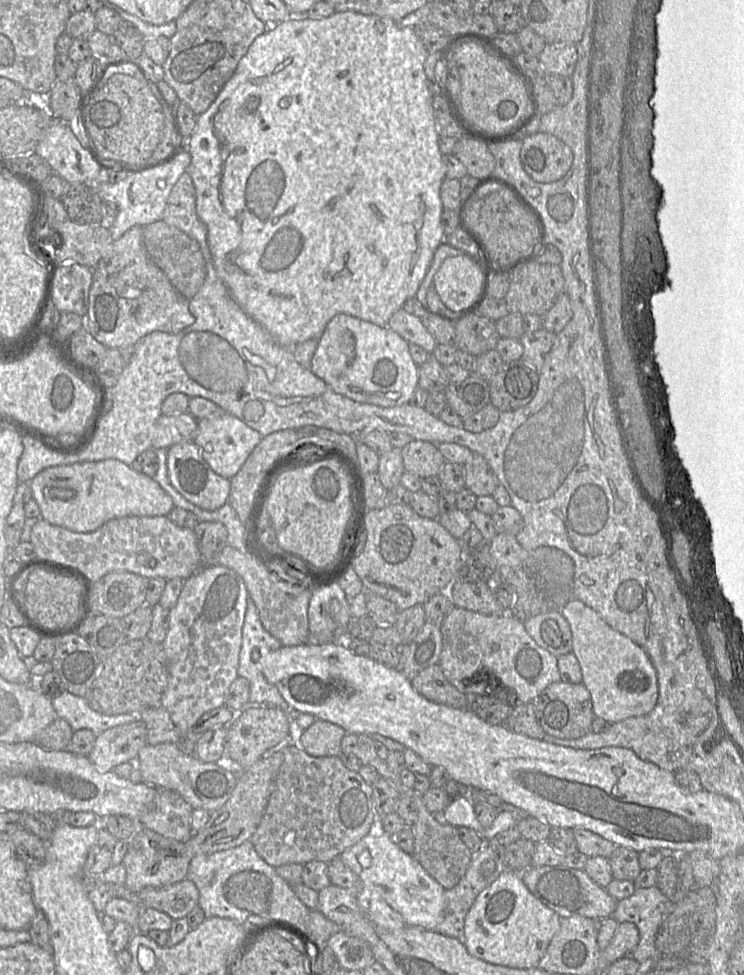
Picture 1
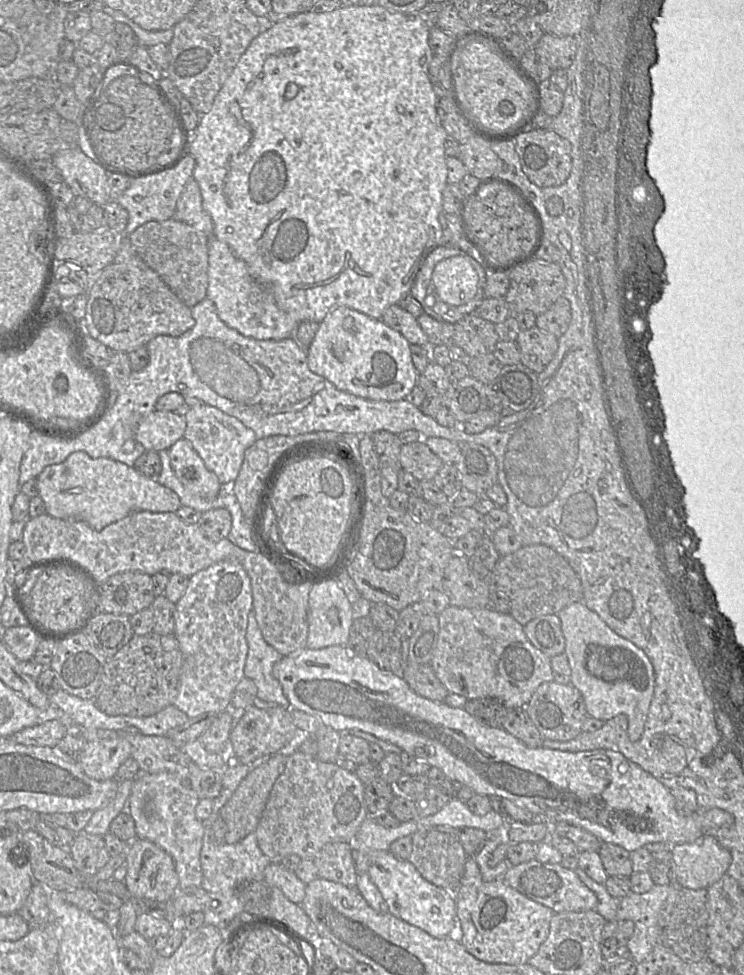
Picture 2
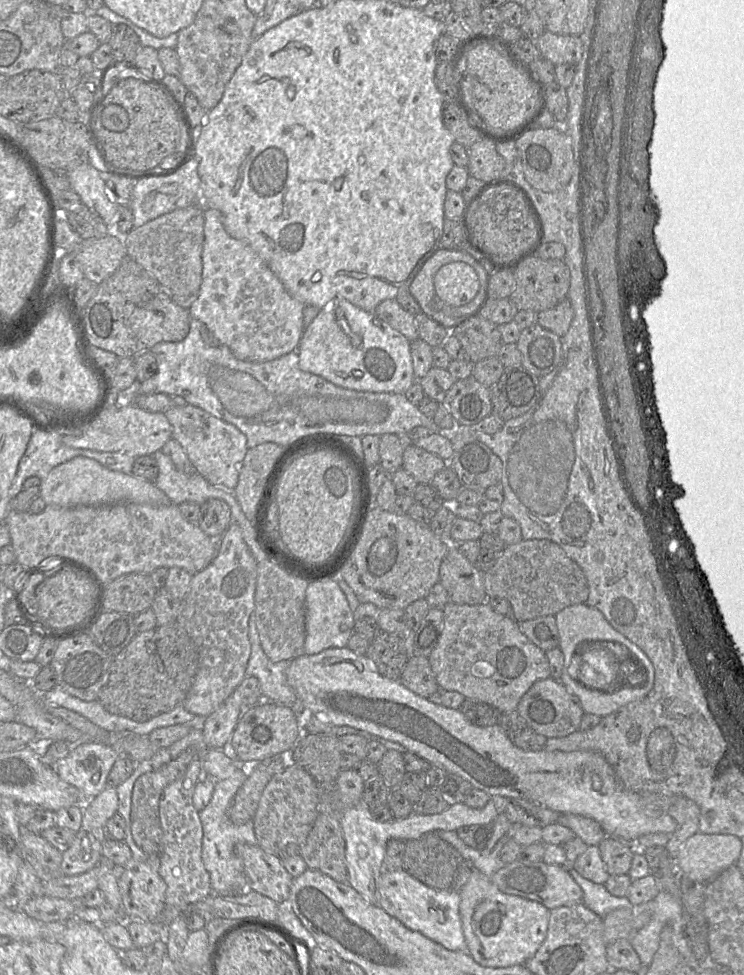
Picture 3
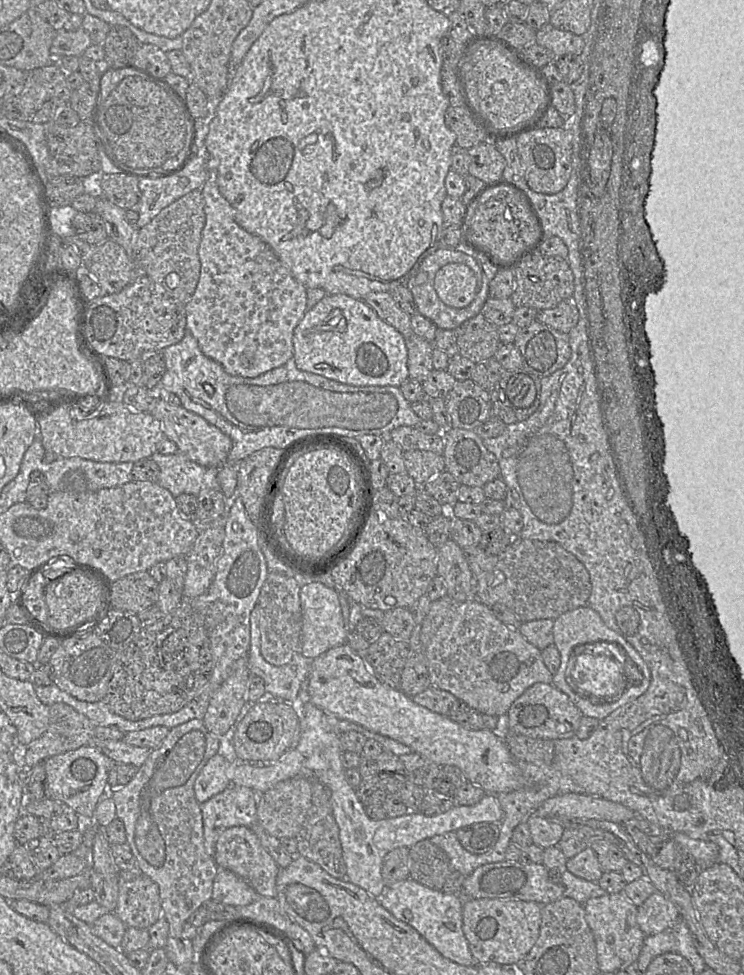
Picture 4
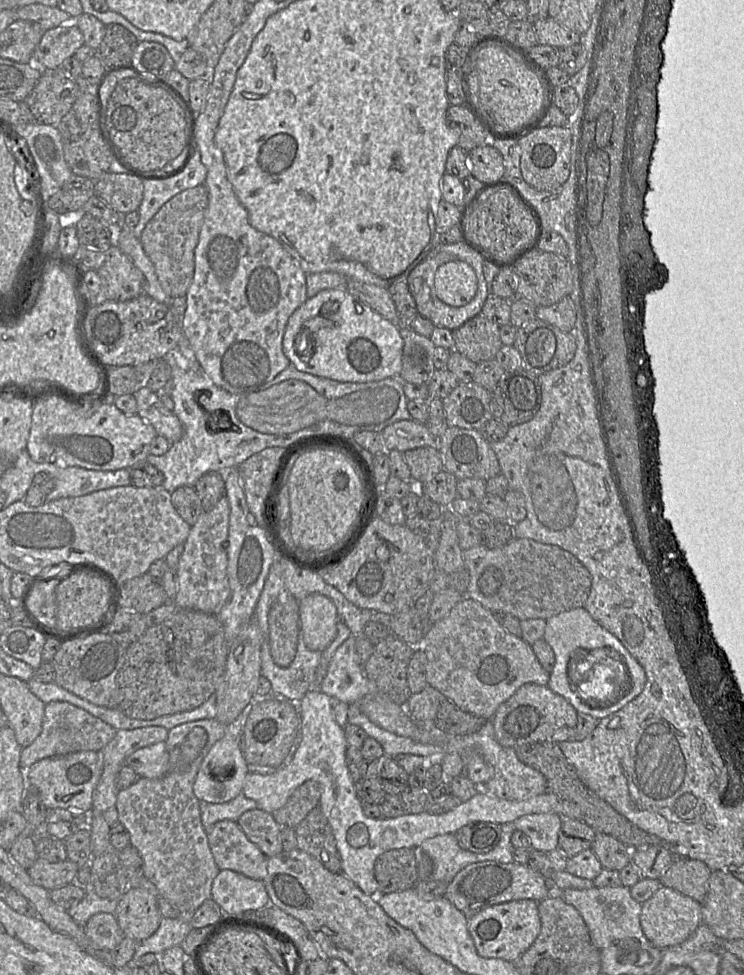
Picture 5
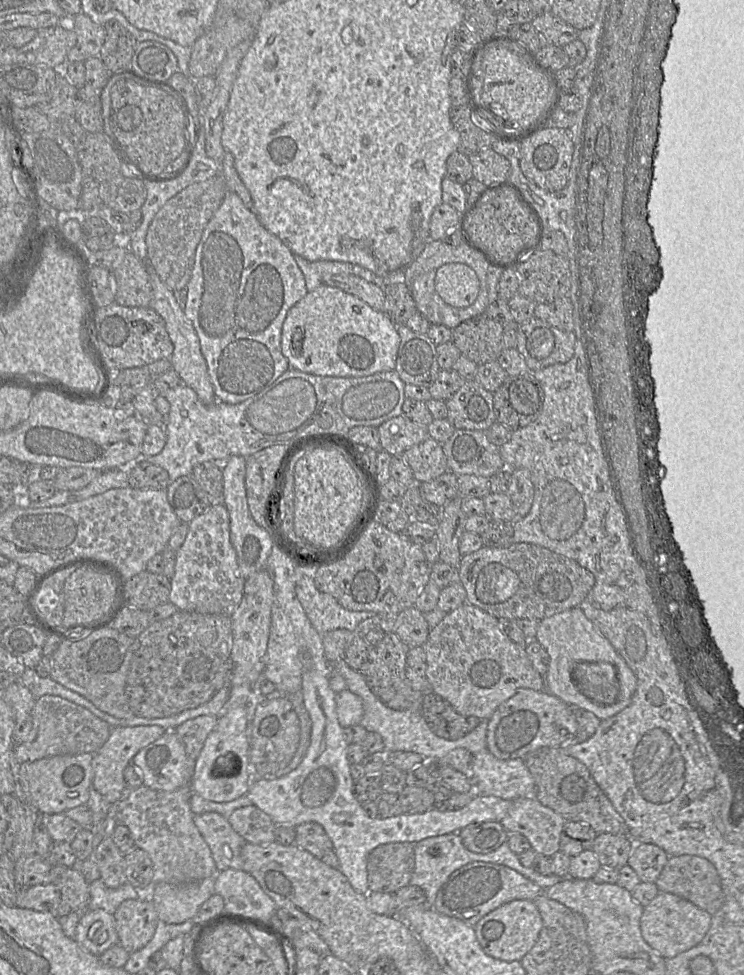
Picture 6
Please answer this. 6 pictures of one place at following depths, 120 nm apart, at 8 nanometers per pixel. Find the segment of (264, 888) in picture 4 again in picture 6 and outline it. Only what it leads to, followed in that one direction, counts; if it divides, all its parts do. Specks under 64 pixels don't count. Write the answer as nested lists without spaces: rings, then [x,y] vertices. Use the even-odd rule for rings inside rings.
[[[215,812],[194,815],[194,824],[209,846],[218,872],[226,869],[243,870],[242,849],[247,843],[230,825],[227,818]]]

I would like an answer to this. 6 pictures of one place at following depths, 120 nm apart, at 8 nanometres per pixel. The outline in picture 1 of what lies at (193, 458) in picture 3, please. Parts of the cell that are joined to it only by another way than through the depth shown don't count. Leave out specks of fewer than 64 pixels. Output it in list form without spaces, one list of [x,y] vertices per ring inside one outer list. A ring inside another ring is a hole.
[[[229,413],[211,415],[197,420],[198,430],[194,443],[199,447],[202,457],[212,470],[226,479],[231,479],[236,475],[263,438],[259,432]]]

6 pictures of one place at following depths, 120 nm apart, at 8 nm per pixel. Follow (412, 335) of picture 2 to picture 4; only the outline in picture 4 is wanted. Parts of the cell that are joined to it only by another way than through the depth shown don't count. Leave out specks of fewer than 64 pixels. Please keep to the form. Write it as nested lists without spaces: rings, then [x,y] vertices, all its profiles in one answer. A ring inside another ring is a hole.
[[[370,292],[364,302],[401,334],[411,333],[410,314],[402,310],[388,292]]]

